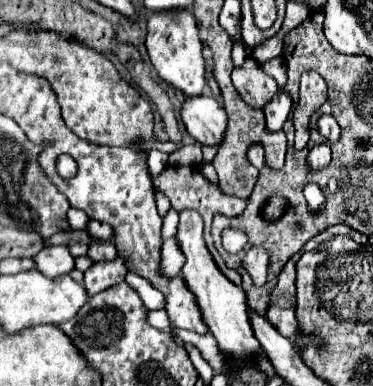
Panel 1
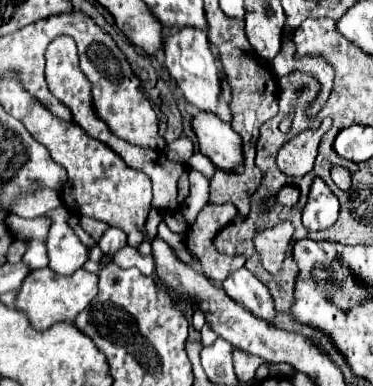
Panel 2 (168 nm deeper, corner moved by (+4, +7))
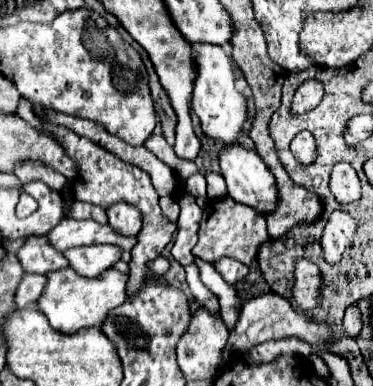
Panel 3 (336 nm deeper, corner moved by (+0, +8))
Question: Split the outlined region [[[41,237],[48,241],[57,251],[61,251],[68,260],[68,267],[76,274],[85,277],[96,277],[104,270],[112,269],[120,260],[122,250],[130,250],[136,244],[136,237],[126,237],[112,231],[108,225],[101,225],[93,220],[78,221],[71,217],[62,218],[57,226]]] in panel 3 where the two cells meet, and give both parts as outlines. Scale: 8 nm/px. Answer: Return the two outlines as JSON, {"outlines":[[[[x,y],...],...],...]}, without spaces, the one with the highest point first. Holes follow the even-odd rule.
{"outlines":[[[[71,217],[62,218],[57,226],[41,237],[61,253],[67,248],[97,244],[115,245],[119,249],[130,250],[136,244],[136,237],[120,235],[108,225],[101,225],[90,219],[78,221]]],[[[97,244],[67,248],[62,252],[68,267],[76,274],[96,277],[104,270],[112,269],[120,260],[122,249],[109,244]]]]}

